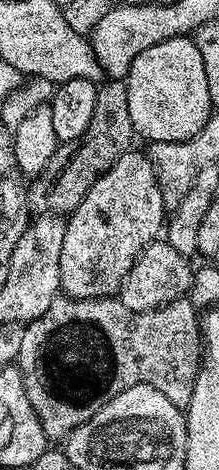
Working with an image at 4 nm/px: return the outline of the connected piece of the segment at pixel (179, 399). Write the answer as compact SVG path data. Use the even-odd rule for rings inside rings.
M59 294L40 314L40 318L31 320L22 328L20 338L20 354L16 367L22 371L24 390L28 390L28 402L32 402L32 410L36 410L36 418L40 418L40 426L44 426L47 441L65 441L88 418L92 418L109 400L116 398L124 390L132 386L147 384L164 394L172 406L185 408L192 402L192 386L196 386L196 374L202 358L202 334L200 331L200 312L189 298L173 300L163 308L153 308L150 312L133 312L124 306L121 299L81 300L65 294ZM50 360L59 364L58 372L66 380L83 380L86 389L79 396L69 400L58 391L62 384L54 380L54 372L50 369Z

